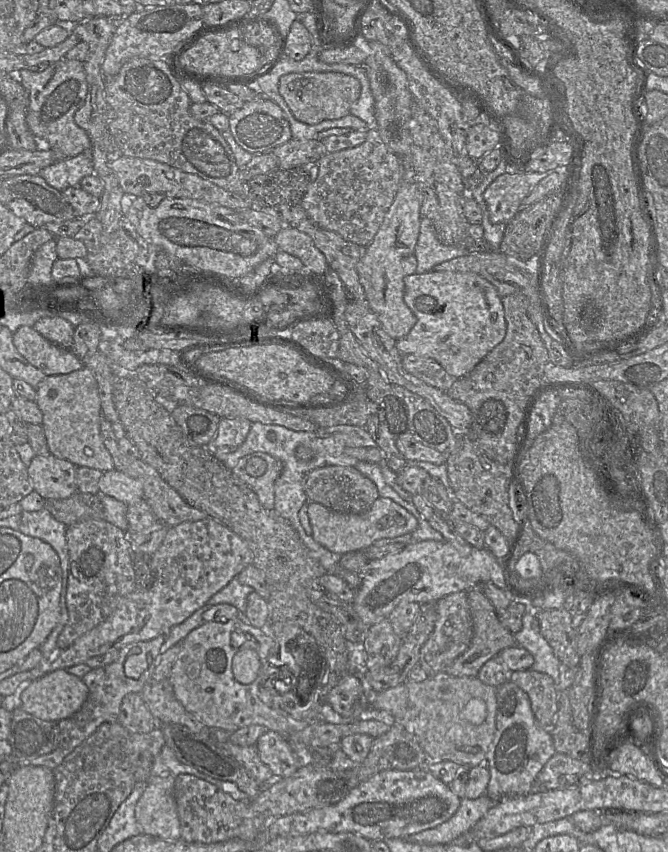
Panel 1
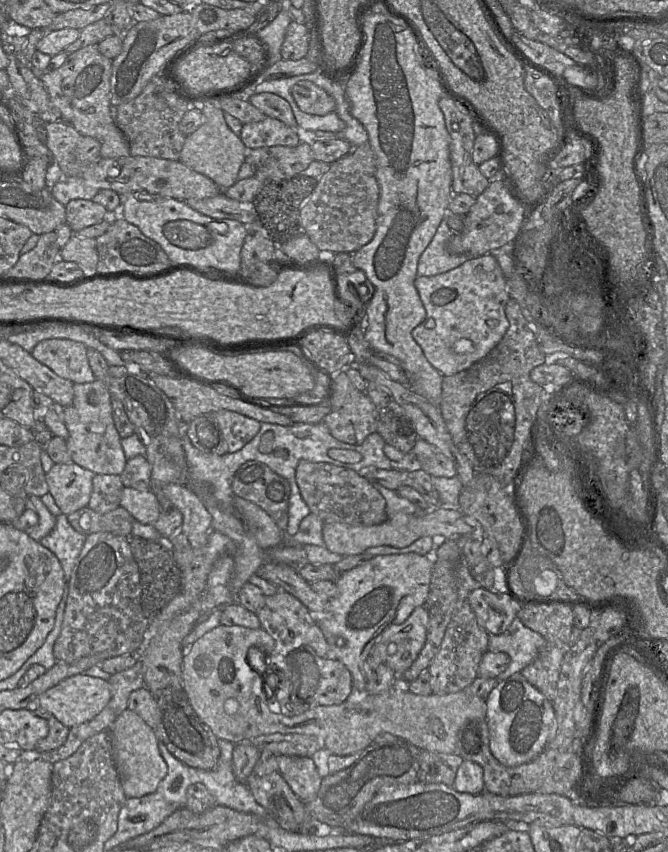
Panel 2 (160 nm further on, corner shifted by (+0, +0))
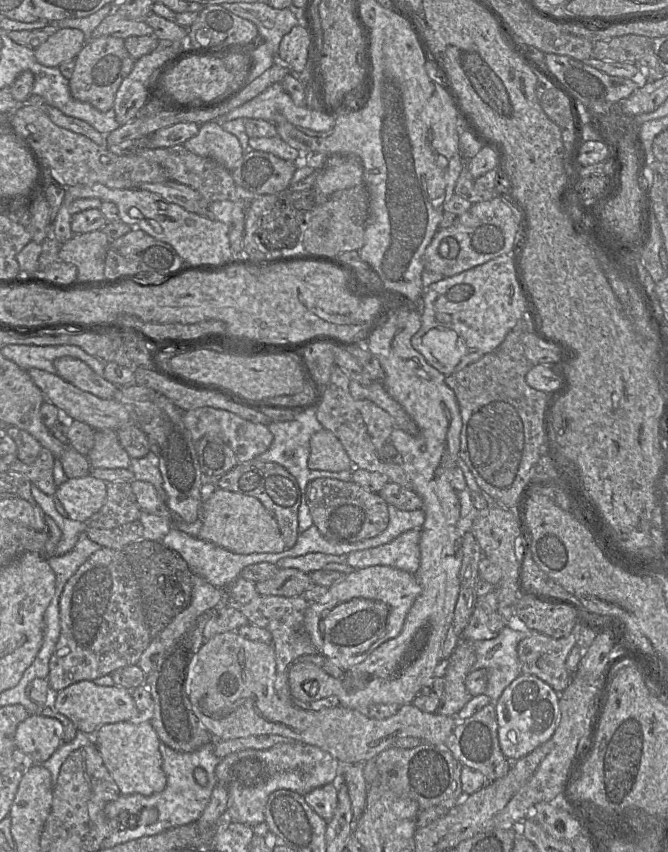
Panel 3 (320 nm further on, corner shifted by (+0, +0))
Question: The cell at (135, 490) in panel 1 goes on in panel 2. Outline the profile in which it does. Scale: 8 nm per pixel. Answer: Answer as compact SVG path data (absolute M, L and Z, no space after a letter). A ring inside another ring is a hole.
M125 487L120 506L126 509L136 521L153 525L159 518L162 508L153 490L140 491Z

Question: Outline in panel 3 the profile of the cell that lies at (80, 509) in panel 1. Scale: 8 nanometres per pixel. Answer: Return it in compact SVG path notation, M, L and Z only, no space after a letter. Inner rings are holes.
M133 521L112 529L87 527L84 533L102 547L123 551L128 544L143 538L143 525Z

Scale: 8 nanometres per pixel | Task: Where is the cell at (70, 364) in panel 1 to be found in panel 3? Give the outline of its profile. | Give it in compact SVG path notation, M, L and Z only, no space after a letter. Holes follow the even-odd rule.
M64 356L54 361L59 377L102 399L119 399L119 388L95 373L85 362Z

